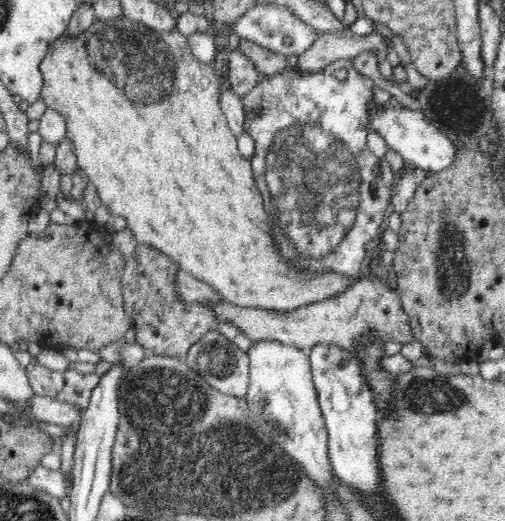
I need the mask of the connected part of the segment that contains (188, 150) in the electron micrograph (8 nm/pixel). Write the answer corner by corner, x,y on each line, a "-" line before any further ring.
120,16
112,21
94,21
78,37
66,37
65,33
62,33
56,39
56,43
52,43
52,51
44,56
39,68
43,77
42,99
46,102
47,108
60,112
66,120
66,137
74,145
72,151
77,156
78,167
86,172
91,183
96,186
99,201
103,202
113,217
120,216
127,220
127,228
135,236
138,245
148,245
165,253
170,260
180,266
180,270
186,270
194,278
208,284
224,301
243,308
292,312
304,308
304,305
316,304
316,301
340,296
340,293
351,288
355,279
345,277
344,274
327,270
324,270
324,273
306,273
288,261
284,261
284,257
276,248
276,239
272,232
272,217
264,207
260,188
256,186
250,159
240,154
236,146
237,137
228,126
228,120
220,107
220,90
224,81
214,74
211,64
200,62
192,55
187,37
179,30
160,33
126,16

